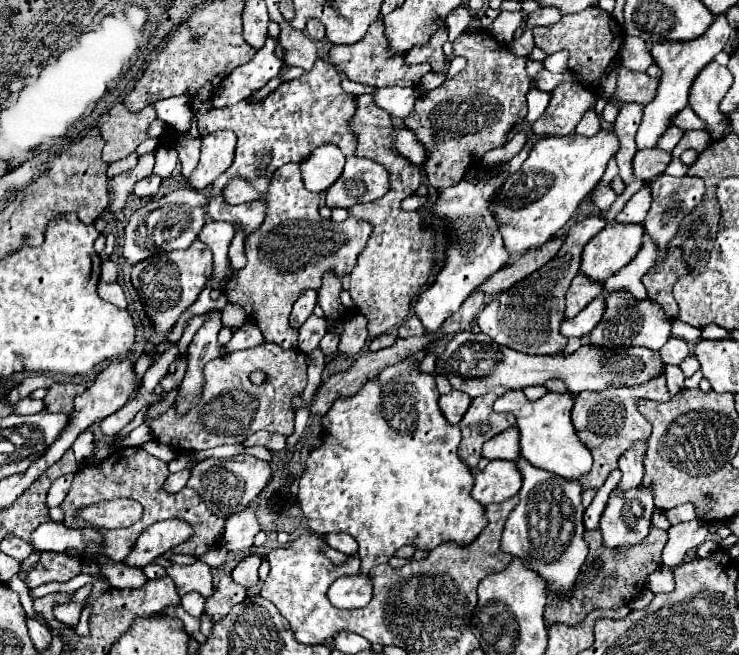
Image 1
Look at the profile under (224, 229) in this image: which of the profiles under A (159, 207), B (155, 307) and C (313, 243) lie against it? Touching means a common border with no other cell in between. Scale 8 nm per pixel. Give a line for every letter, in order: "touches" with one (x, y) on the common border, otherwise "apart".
A: touches (201, 228)
B: touches (212, 255)
C: touches (224, 279)

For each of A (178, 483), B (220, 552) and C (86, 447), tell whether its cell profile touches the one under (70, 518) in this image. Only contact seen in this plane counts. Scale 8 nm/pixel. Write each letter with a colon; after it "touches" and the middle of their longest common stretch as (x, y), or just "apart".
A: touches (166, 490)
B: touches (209, 551)
C: touches (89, 466)

